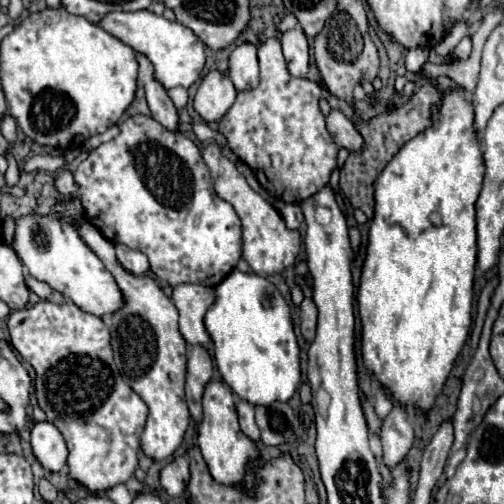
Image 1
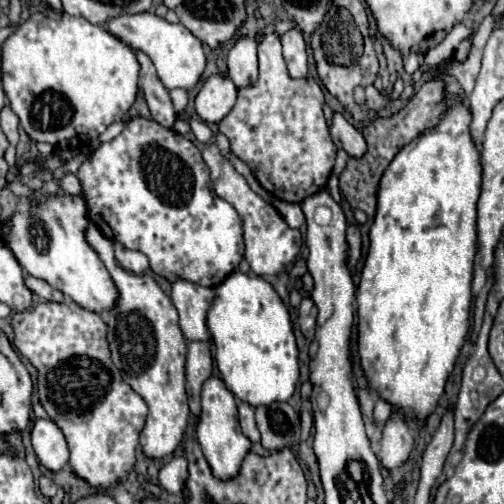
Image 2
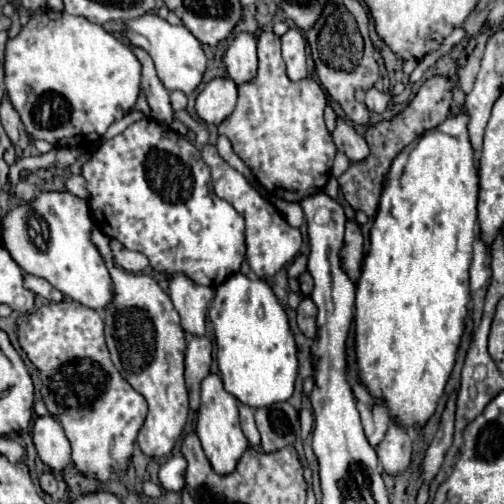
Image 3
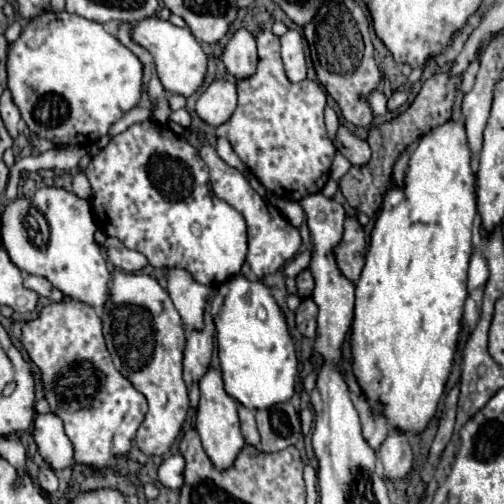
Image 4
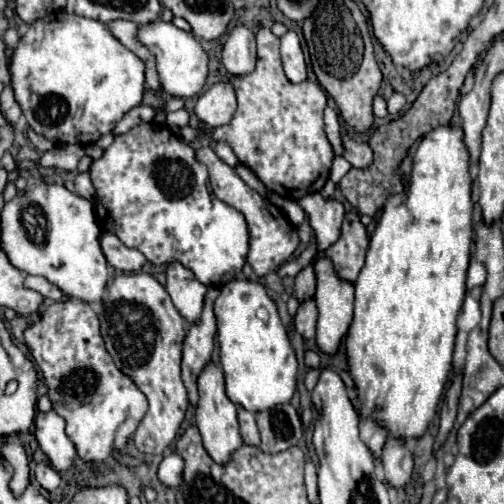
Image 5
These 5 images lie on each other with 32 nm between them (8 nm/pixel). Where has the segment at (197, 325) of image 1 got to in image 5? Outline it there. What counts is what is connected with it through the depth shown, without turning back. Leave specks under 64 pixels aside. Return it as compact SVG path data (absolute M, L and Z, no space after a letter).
M172 262L166 268L166 290L178 308L178 312L188 320L196 322L204 306L206 286L200 284L194 272L180 262Z

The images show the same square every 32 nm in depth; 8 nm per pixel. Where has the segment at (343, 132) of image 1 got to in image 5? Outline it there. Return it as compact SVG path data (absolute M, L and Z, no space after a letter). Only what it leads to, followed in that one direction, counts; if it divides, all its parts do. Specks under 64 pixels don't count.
M342 134L342 140L344 140L344 158L354 166L354 168L368 168L372 164L372 150L368 144L358 144L354 142L352 138L344 136Z

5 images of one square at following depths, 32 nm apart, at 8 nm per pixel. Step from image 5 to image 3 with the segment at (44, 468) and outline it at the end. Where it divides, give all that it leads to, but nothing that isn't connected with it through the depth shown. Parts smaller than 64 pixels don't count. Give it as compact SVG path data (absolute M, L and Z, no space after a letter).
M50 470L42 472L40 478L38 478L38 482L40 482L40 488L42 488L46 494L54 494L56 488L58 488L58 482L56 482L56 478L54 478L54 474L52 474Z

